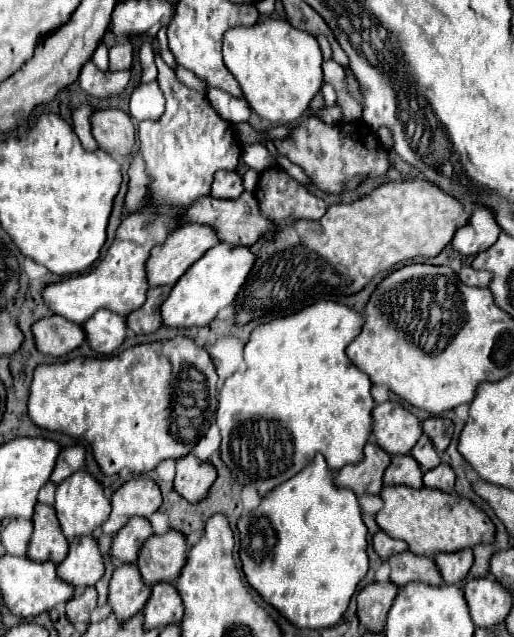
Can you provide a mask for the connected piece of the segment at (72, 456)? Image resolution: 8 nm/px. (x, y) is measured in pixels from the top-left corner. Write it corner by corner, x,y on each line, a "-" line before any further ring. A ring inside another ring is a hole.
69,446
69,448
63,448
57,456
57,462
55,462
55,470
51,474
51,482
53,484
61,484
67,476
75,474
77,470
81,470
85,466
85,448
83,446

